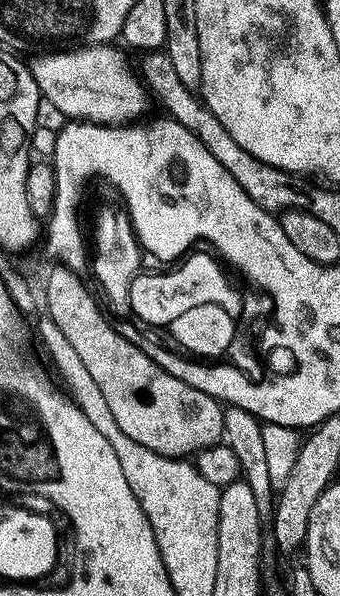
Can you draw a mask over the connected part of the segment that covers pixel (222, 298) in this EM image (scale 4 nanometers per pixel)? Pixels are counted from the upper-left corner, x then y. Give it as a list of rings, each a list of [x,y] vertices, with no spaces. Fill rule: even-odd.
[[[196,257],[191,262],[183,261],[178,267],[180,268],[171,273],[152,271],[148,278],[137,281],[133,291],[134,308],[146,320],[154,321],[154,324],[165,324],[167,321],[179,319],[195,307],[203,307],[205,301],[217,301],[218,304],[225,305],[229,313],[240,313],[245,306],[244,294],[237,290],[229,274],[214,264],[214,261],[209,261],[209,258]]]

